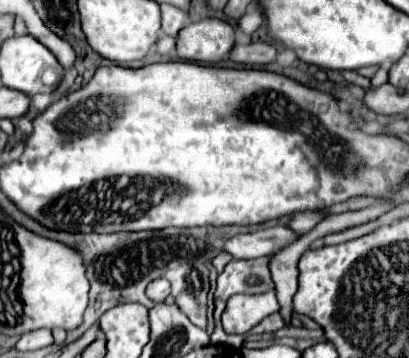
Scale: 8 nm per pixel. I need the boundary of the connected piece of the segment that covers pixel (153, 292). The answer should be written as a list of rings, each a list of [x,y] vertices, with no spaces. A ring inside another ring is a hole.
[[[157,278],[147,286],[147,294],[153,302],[163,302],[169,296],[169,292],[171,292],[171,286],[165,278]]]

